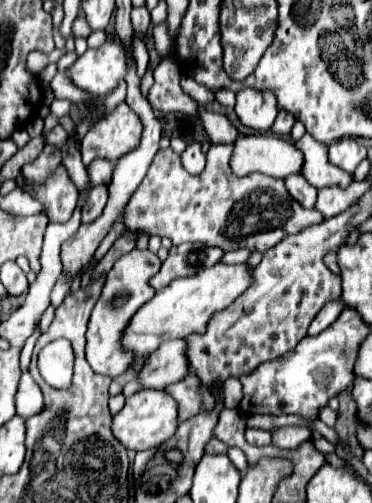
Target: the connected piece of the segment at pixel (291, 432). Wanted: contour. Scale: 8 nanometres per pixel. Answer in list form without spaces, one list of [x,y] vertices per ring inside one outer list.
[[[281,426],[281,428],[273,428],[273,446],[281,448],[281,450],[295,450],[301,442],[311,438],[311,430],[307,426]]]

